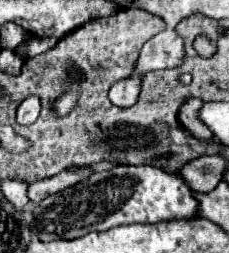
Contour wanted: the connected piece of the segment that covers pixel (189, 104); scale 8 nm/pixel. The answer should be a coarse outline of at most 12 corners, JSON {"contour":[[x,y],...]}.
{"contour":[[186,98],[178,110],[180,124],[198,140],[212,140],[198,122],[202,100]]}

